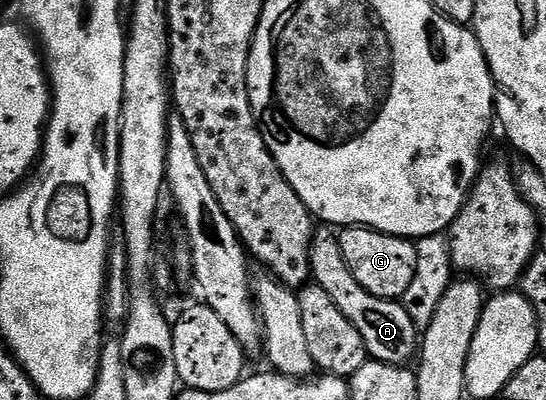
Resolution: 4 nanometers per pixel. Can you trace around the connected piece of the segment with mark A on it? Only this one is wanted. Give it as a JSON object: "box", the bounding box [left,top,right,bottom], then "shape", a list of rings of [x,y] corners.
{"box":[311,230,419,367],"shape":[[[321,230],[314,234],[311,245],[312,282],[321,287],[323,293],[329,294],[331,301],[335,301],[339,309],[343,309],[343,317],[347,317],[347,321],[351,321],[351,325],[359,329],[359,337],[363,337],[363,345],[369,359],[378,359],[381,363],[390,363],[396,367],[408,364],[408,359],[418,354],[419,331],[407,315],[407,309],[401,301],[367,293],[367,289],[363,289],[363,285],[355,281],[343,257],[340,238],[332,230]]]}

